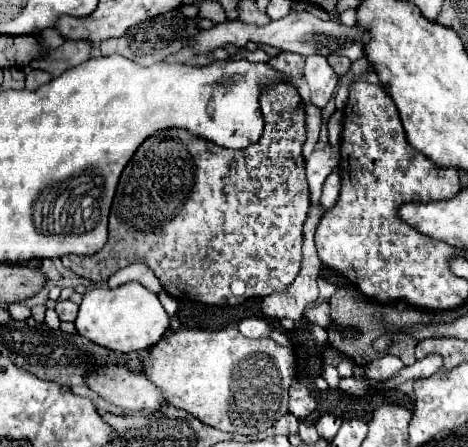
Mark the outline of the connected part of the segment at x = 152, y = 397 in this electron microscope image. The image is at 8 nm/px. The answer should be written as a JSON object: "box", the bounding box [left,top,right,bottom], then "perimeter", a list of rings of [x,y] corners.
{"box":[86,364,166,412],"perimeter":[[[112,364],[98,368],[86,376],[90,390],[104,400],[132,412],[156,412],[166,404],[160,388],[154,386],[144,374],[134,374],[128,368]]]}

